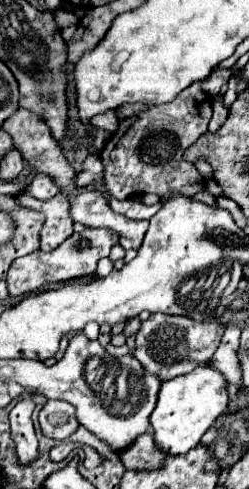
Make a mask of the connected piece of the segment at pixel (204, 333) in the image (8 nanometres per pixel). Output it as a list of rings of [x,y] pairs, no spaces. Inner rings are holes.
[[[153,313],[147,321],[141,323],[141,329],[137,331],[133,355],[141,361],[143,367],[147,367],[147,373],[155,373],[163,381],[169,381],[209,361],[221,343],[223,331],[225,327],[217,321],[193,321],[189,317]]]

